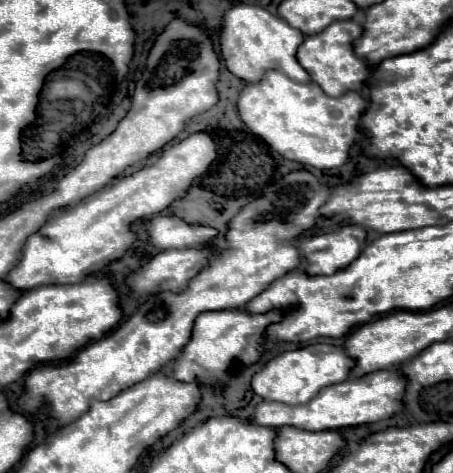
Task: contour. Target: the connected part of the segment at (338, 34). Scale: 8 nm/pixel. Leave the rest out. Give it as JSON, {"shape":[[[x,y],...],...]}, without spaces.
{"shape":[[[337,20],[337,22],[329,24],[325,30],[321,30],[319,34],[305,36],[303,44],[297,48],[299,64],[309,72],[311,82],[315,82],[325,94],[341,96],[343,92],[349,92],[349,90],[361,90],[363,84],[367,82],[367,78],[371,76],[369,66],[353,54],[353,46],[351,46],[351,42],[355,38],[359,38],[361,32],[363,32],[363,28],[359,22]]]}

